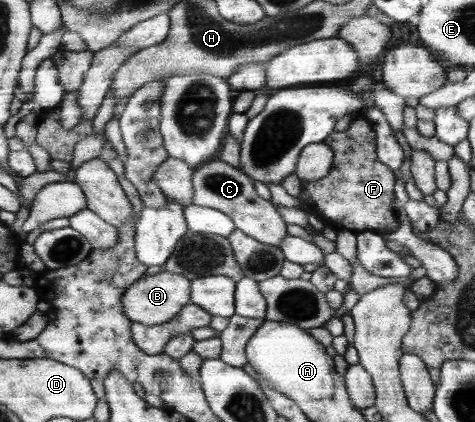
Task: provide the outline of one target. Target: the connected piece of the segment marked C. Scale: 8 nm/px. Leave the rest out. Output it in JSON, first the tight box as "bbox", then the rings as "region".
{"bbox":[194,160,286,247],"region":[[[212,160],[195,170],[194,204],[219,209],[231,217],[237,229],[256,241],[279,247],[286,237],[286,223],[272,203],[258,196],[254,189],[254,179],[228,162]]]}

